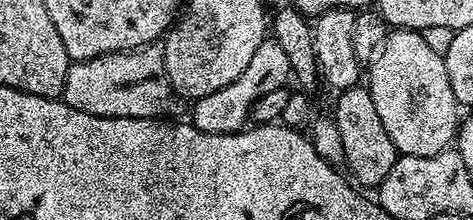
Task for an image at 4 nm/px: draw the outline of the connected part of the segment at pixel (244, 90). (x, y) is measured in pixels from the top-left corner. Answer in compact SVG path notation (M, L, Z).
M265 39L261 47L257 47L249 67L245 67L245 71L237 80L229 83L229 87L213 95L198 98L194 102L195 110L192 111L190 120L205 133L238 133L248 124L253 103L257 103L257 99L261 99L269 91L284 88L291 80L289 59L285 55L285 50L281 48L281 43Z

